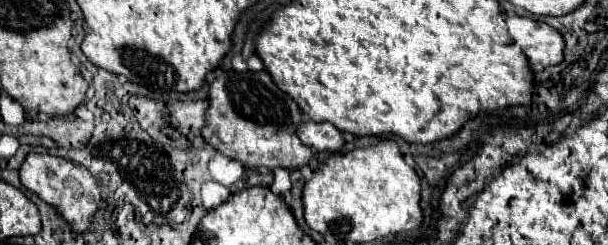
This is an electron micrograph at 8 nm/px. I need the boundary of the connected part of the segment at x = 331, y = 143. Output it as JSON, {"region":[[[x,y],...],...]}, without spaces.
{"region":[[[306,120],[302,124],[302,128],[298,128],[298,136],[306,146],[314,148],[316,152],[336,154],[346,144],[342,138],[342,132],[338,132],[338,128],[334,128],[334,124],[318,124],[312,120]]]}

